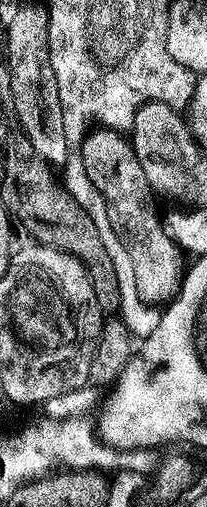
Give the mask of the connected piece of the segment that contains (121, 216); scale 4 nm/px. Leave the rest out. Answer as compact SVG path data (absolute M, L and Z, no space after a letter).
M96 127L96 130L80 145L80 165L84 168L89 183L100 192L101 199L108 204L108 213L106 209L107 224L114 227L114 231L122 239L130 259L134 263L136 289L141 297L151 299L156 303L171 301L180 289L182 280L182 265L180 269L182 250L159 224L156 224L157 226L152 225L152 213L148 210L147 203L144 202L150 196L148 180L146 174L142 171L142 163L138 163L138 155L134 151L131 140L123 132L115 129Z

